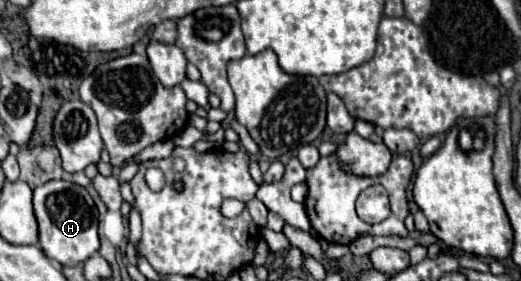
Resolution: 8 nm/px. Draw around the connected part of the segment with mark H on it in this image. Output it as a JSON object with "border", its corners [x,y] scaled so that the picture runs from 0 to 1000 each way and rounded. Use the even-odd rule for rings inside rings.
{"border":[[[92,644],[65,673],[65,758],[77,801],[81,893],[115,943],[157,943],[192,886],[188,744],[173,687],[134,644]]]}

